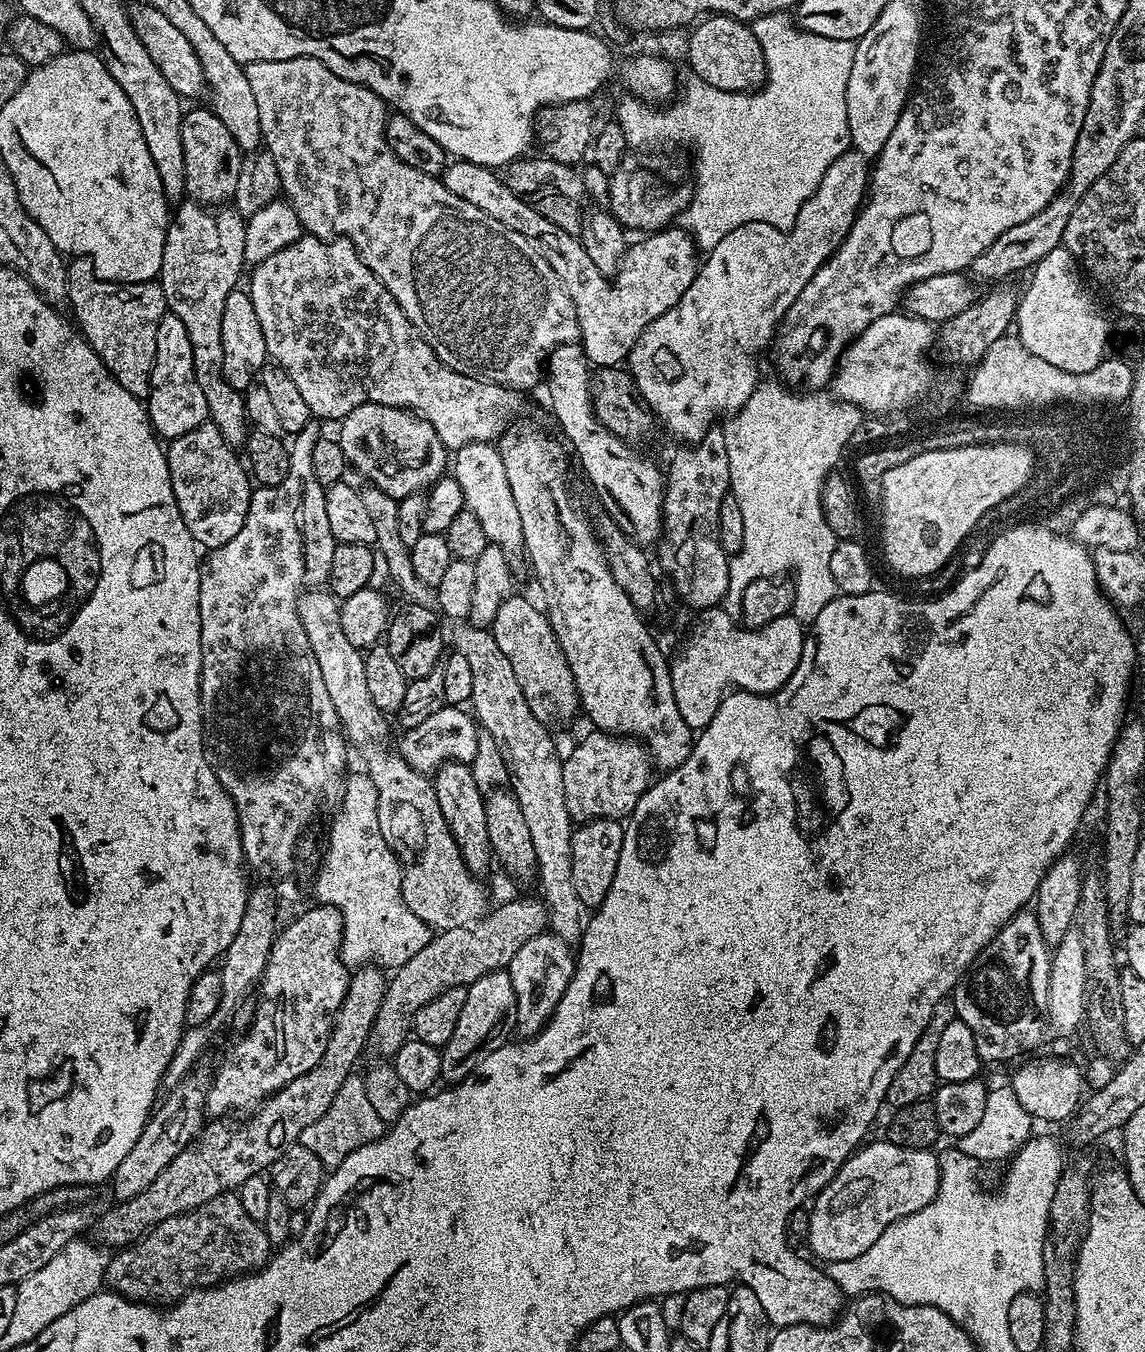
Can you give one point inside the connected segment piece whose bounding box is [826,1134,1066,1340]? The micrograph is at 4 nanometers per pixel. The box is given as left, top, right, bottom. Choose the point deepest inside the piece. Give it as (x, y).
(965, 1249)

